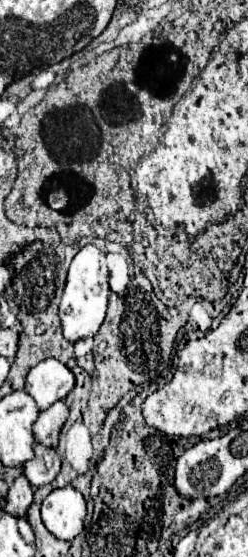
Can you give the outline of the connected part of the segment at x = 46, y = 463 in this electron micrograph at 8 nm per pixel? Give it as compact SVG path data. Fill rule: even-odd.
M37 443L35 459L23 465L23 475L29 479L33 487L41 487L51 483L59 475L59 469L61 469L61 457L57 455L57 451Z

